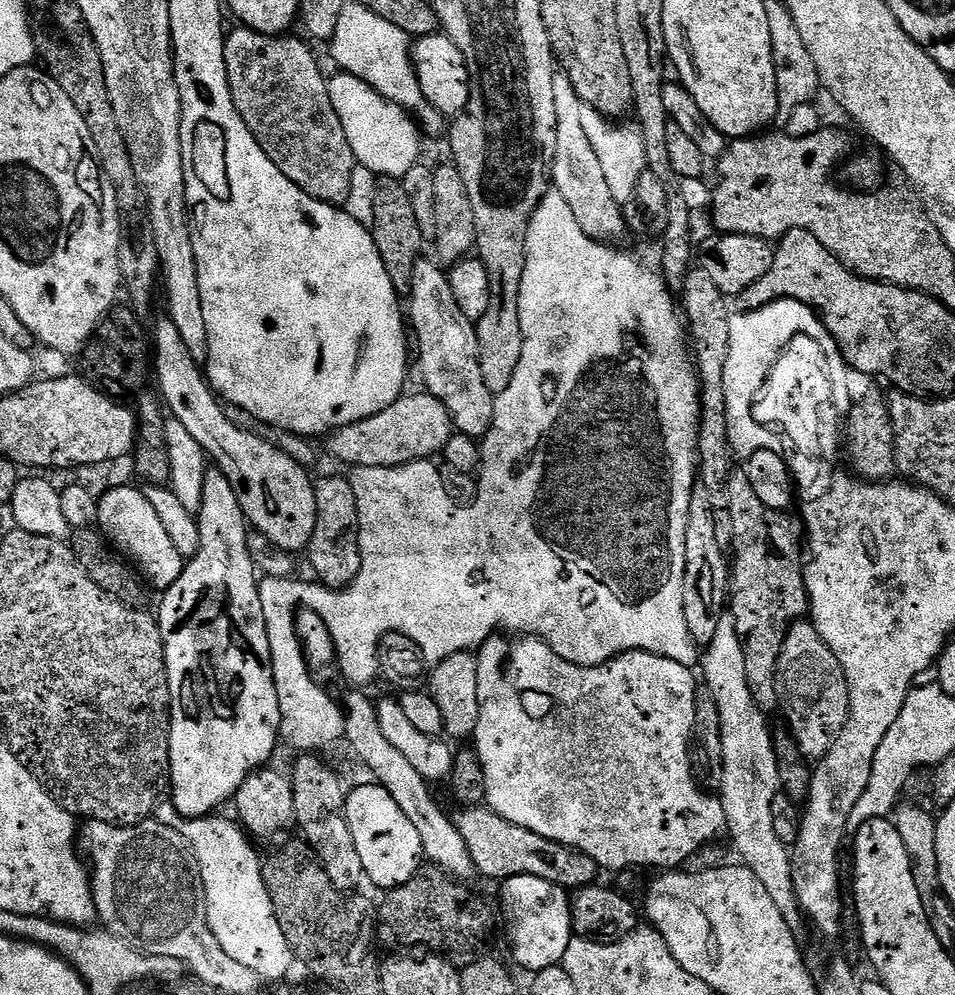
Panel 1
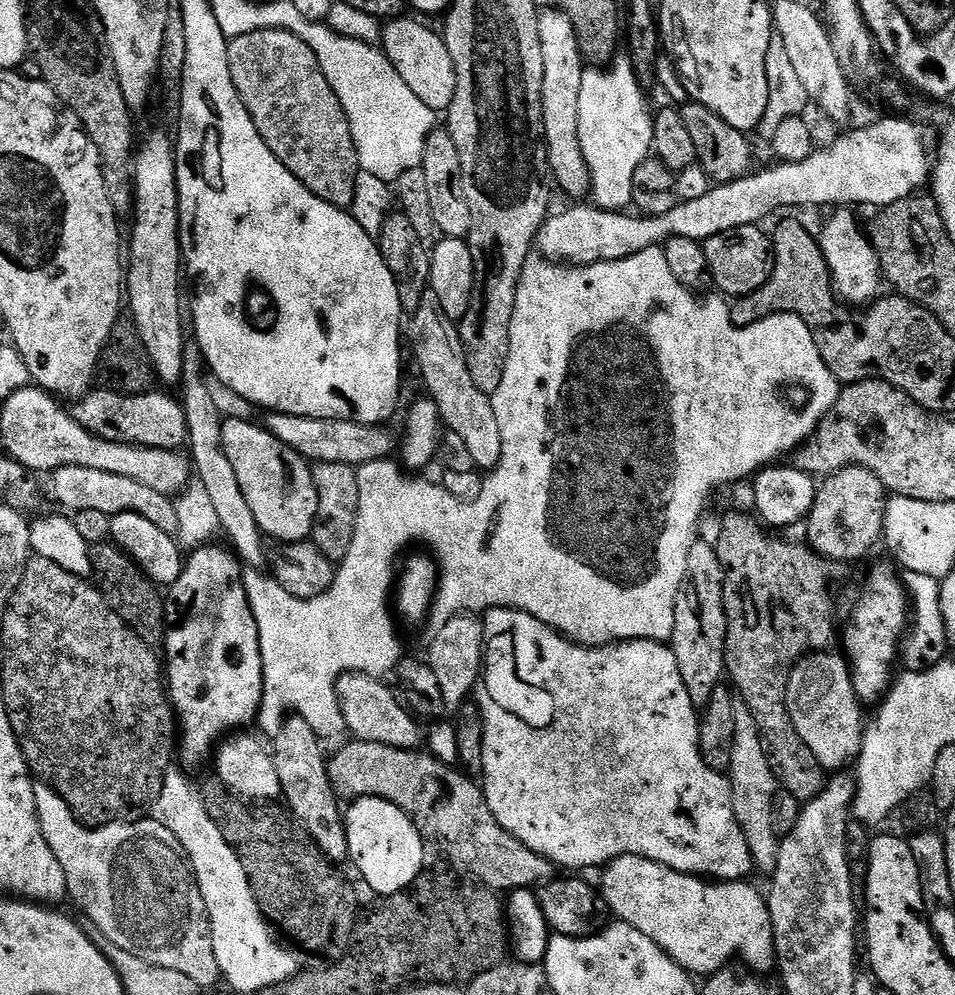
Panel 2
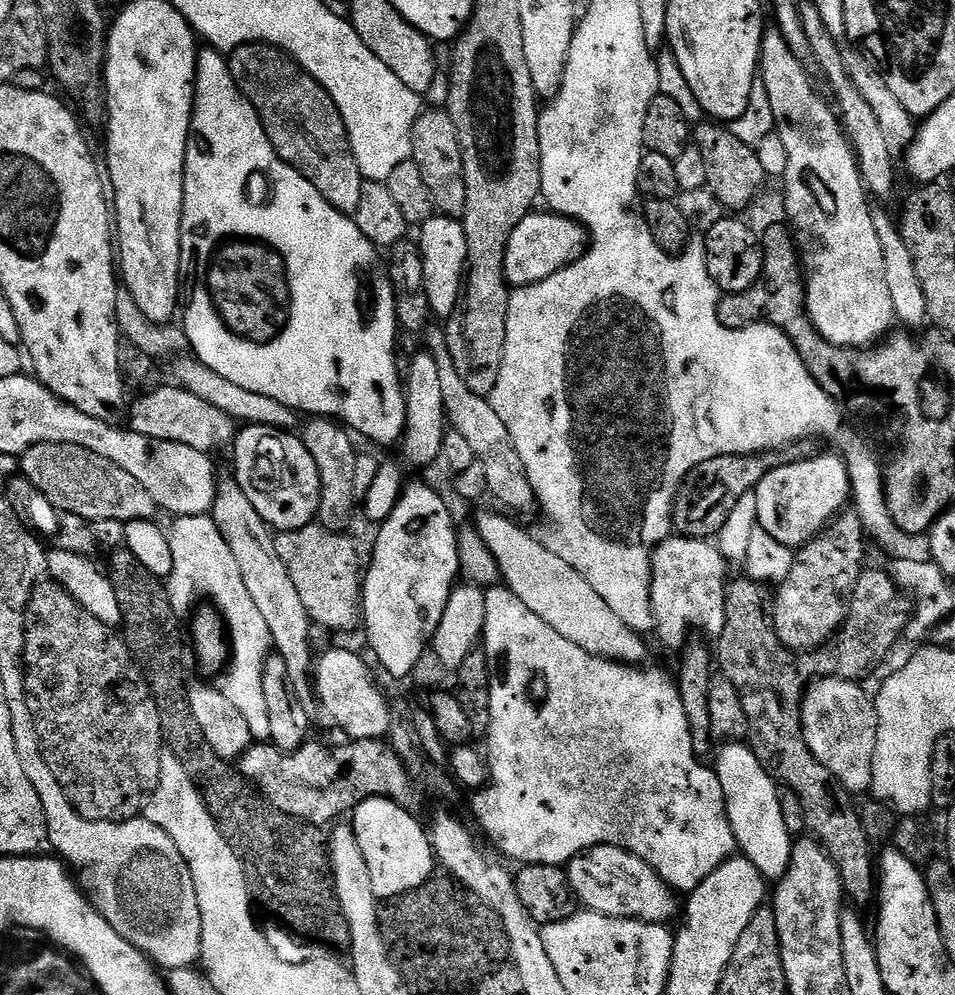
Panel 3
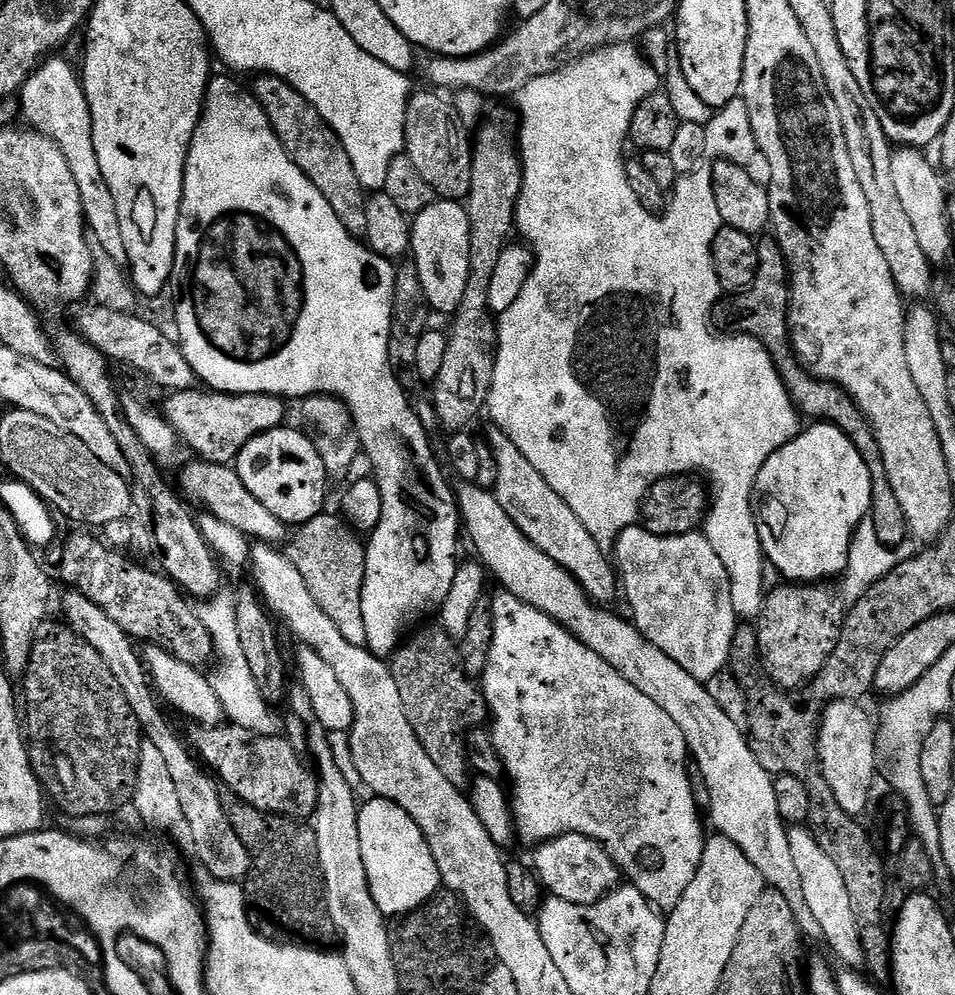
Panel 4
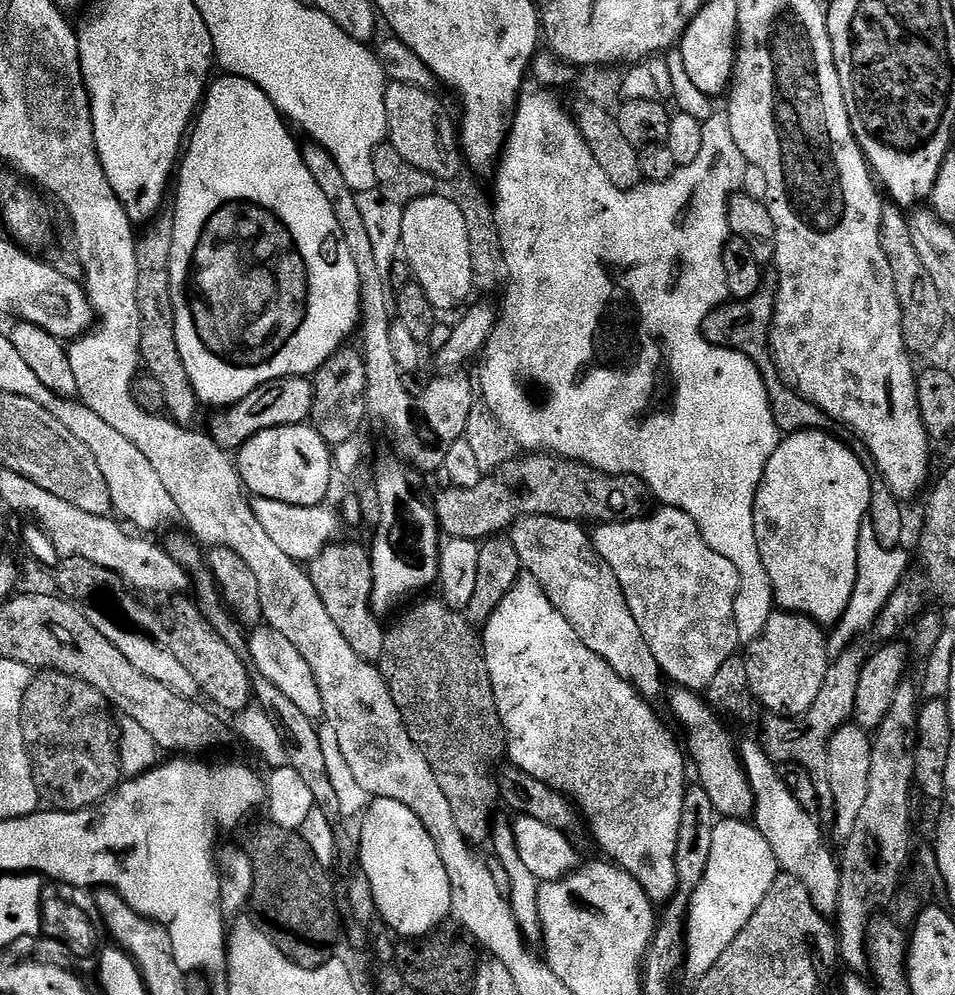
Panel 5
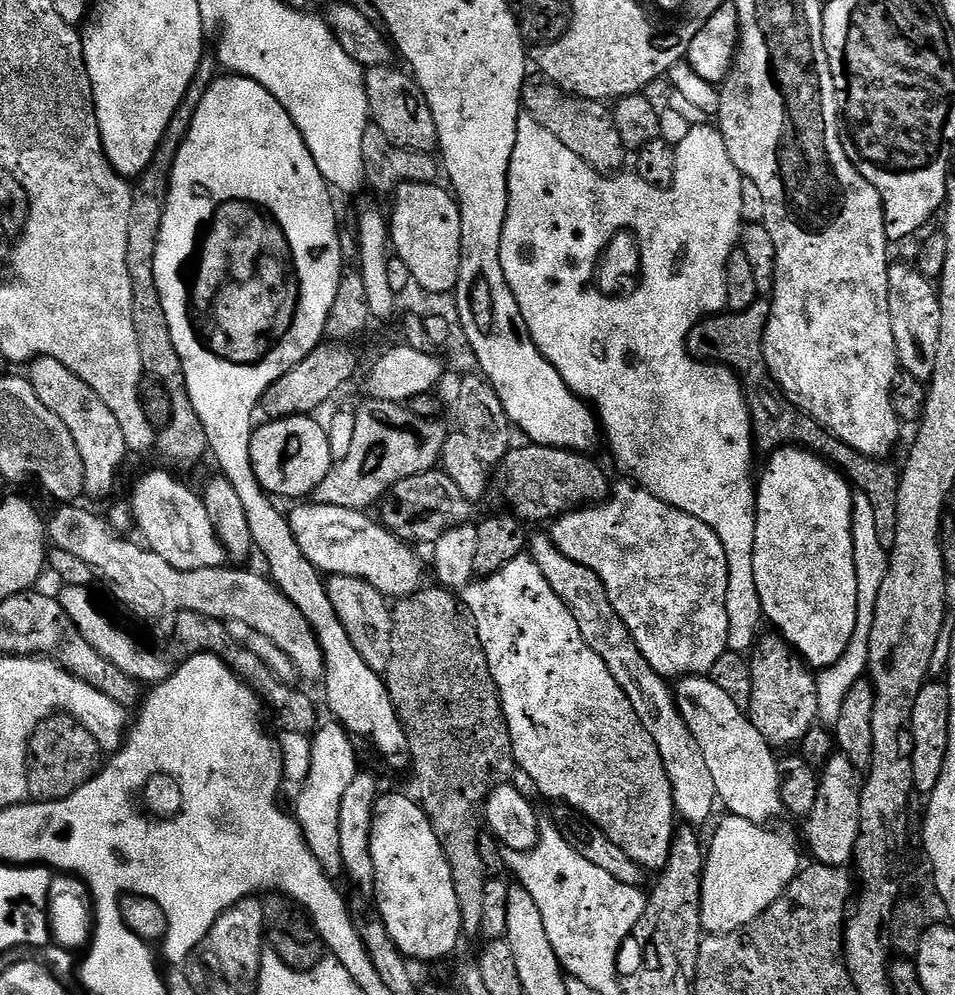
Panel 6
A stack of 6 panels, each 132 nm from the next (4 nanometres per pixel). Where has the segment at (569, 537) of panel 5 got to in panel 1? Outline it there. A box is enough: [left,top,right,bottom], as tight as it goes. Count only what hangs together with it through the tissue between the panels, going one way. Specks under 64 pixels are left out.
[406,258,496,438]

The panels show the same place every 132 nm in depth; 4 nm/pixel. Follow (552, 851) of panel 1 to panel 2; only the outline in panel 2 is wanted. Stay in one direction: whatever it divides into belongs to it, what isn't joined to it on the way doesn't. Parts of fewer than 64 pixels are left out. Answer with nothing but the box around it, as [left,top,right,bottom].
[328,739,557,894]

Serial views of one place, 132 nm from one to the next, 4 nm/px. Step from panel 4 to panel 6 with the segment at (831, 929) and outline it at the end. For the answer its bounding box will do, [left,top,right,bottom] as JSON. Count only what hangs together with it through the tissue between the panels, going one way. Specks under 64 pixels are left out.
[674,675,784,825]

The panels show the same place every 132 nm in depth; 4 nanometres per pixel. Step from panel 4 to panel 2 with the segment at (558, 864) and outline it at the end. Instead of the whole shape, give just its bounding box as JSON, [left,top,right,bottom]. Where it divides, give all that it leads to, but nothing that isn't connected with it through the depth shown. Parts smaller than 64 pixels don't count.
[598,856,776,978]

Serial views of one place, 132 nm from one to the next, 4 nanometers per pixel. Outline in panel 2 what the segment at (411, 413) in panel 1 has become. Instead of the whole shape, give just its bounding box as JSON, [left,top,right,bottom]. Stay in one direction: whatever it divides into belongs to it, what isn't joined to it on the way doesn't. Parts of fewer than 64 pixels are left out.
[263,412,398,466]

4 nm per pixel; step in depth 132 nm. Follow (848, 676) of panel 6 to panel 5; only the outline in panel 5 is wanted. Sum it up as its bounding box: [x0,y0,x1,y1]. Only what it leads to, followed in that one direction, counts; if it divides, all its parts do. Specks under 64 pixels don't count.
[828,519,908,654]

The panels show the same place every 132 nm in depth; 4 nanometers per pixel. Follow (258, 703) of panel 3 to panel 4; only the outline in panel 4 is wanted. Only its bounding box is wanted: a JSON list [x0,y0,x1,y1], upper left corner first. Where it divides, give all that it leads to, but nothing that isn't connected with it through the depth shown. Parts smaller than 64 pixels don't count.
[197,590,269,734]

